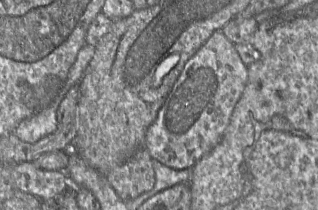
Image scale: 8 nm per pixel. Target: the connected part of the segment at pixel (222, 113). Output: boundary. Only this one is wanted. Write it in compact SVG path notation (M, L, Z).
M215 30L185 63L155 121L148 127L145 135L145 147L151 157L177 170L193 167L222 140L247 81L248 68L241 60L234 44L221 30Z

